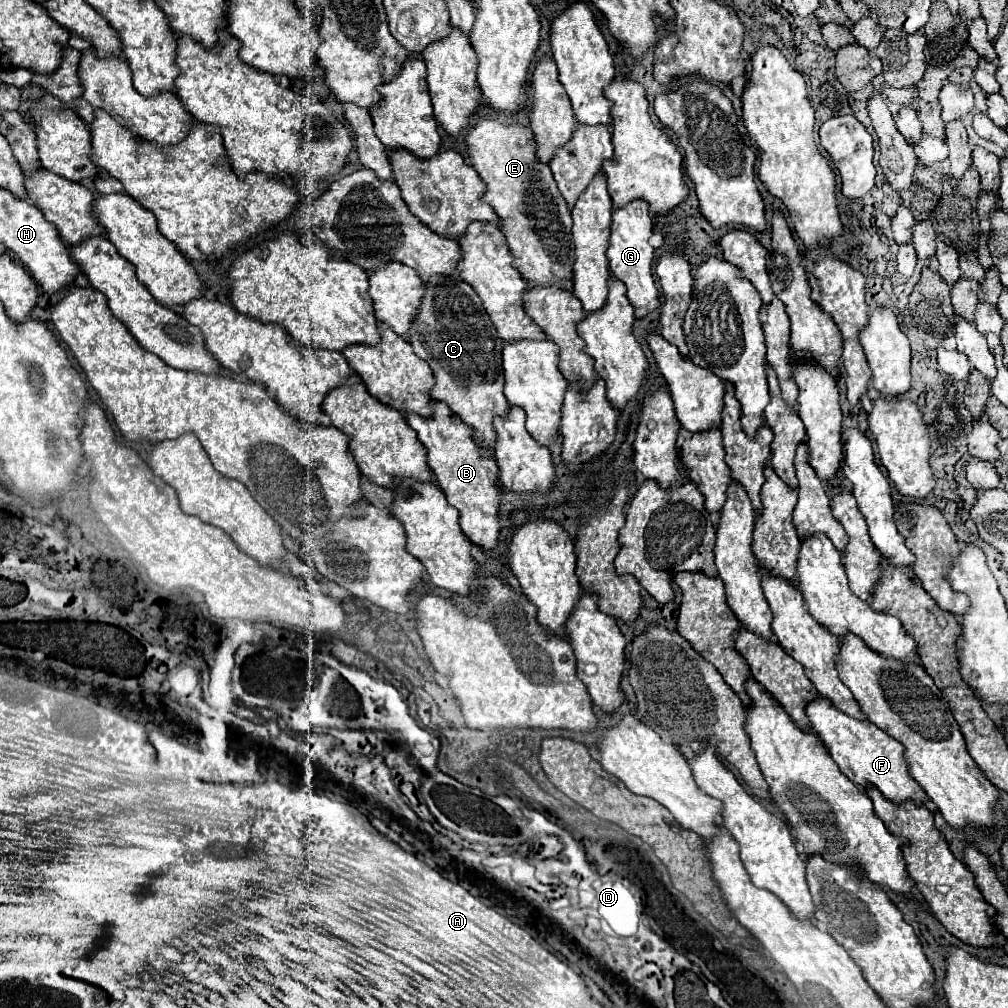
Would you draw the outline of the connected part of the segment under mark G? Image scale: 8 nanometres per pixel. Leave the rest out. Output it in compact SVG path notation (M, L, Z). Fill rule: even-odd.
M634 200L622 210L614 210L612 214L612 234L610 234L610 248L608 260L612 276L626 284L626 296L634 306L636 318L646 318L660 306L658 288L652 276L652 262L654 262L654 248L650 246L652 236L652 216L648 212L648 204L642 200Z

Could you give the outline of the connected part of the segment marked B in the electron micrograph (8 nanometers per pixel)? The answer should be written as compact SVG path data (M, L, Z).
M432 402L434 416L432 418L420 418L416 414L406 416L408 424L418 432L420 442L428 450L428 466L438 480L438 486L446 494L446 500L450 506L454 506L460 512L460 528L462 532L474 542L476 546L482 546L486 550L494 550L498 546L500 538L500 520L498 520L498 508L500 508L500 482L498 482L498 466L494 462L494 456L482 456L482 448L472 440L470 428L462 424L462 420L454 418L454 414L446 408L446 404Z

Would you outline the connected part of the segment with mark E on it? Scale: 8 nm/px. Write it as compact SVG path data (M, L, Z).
M478 116L476 126L466 132L466 146L470 154L470 162L476 168L482 182L488 186L488 192L482 196L494 208L494 212L502 218L502 232L506 242L514 254L514 266L528 282L536 286L552 286L556 280L572 280L572 266L574 266L574 244L572 244L572 216L554 184L552 172L548 164L540 164L536 158L536 144L530 128L520 126L518 122L498 122L490 116Z

